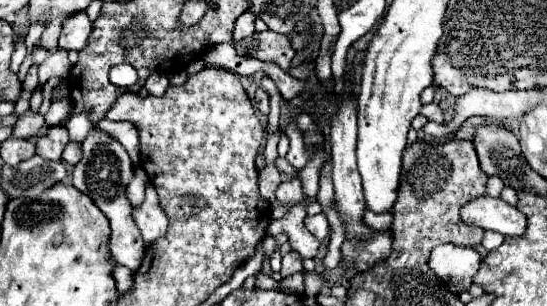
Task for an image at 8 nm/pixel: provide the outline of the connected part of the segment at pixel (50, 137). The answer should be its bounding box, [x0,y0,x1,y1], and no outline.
[37,127,69,161]

